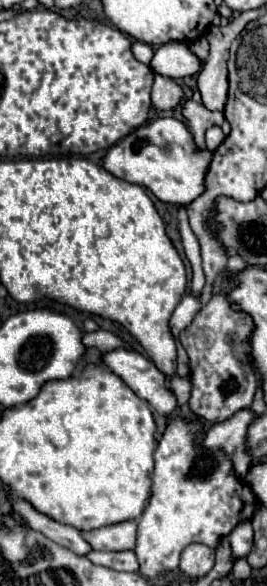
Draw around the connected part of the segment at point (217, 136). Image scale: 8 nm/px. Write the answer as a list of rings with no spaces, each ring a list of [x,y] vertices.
[[[213,126],[213,128],[209,128],[207,130],[207,148],[213,152],[213,150],[217,150],[217,146],[221,146],[221,142],[225,140],[225,134],[221,132],[221,128],[217,128],[217,126]]]

